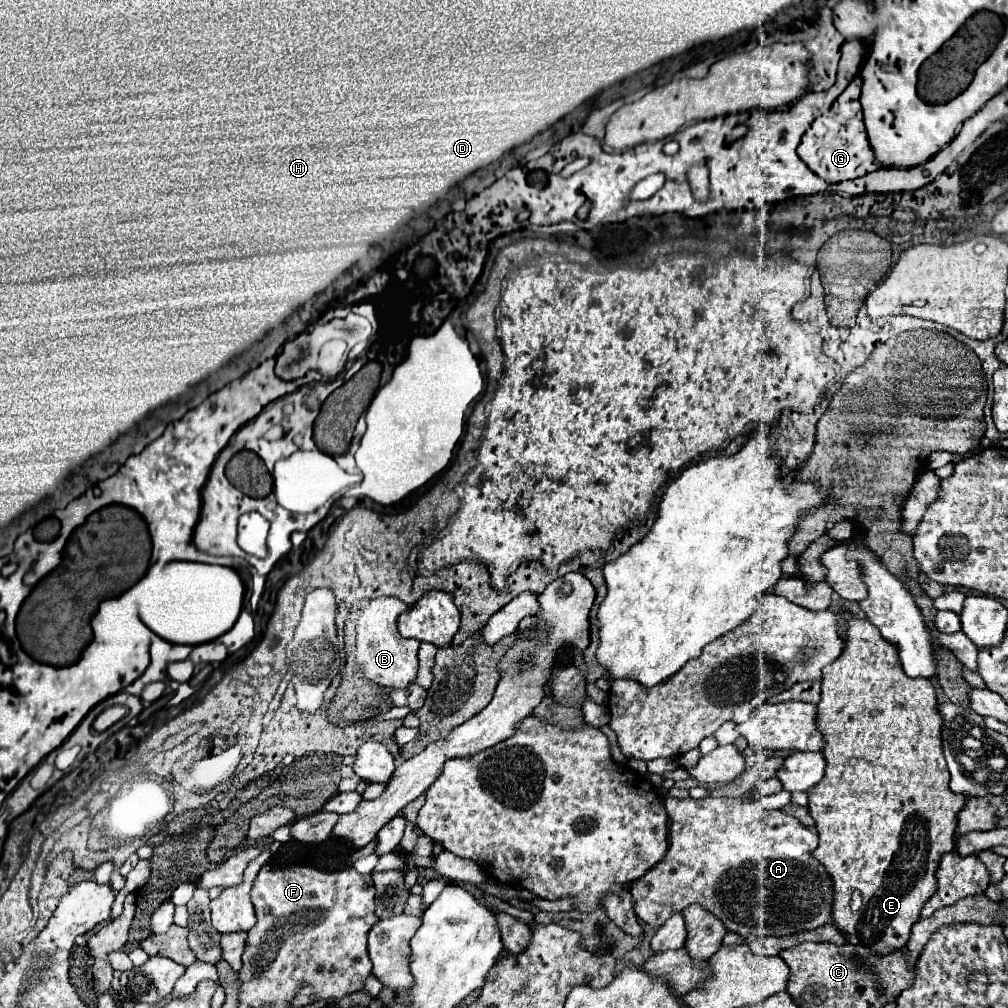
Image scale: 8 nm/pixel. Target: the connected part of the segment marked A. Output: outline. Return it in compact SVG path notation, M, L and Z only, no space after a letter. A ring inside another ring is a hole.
M666 797L664 803L670 817L670 847L658 865L632 883L630 893L636 901L636 915L644 923L660 927L672 913L686 909L690 903L700 903L704 909L722 919L728 931L742 935L746 941L764 935L784 937L830 923L834 881L830 879L826 867L816 863L812 855L818 845L818 833L802 827L798 819L784 813L782 809L764 809L760 799L762 797L752 800L763 809L756 813L754 803L744 799L706 797L696 801L688 797L680 801Z

